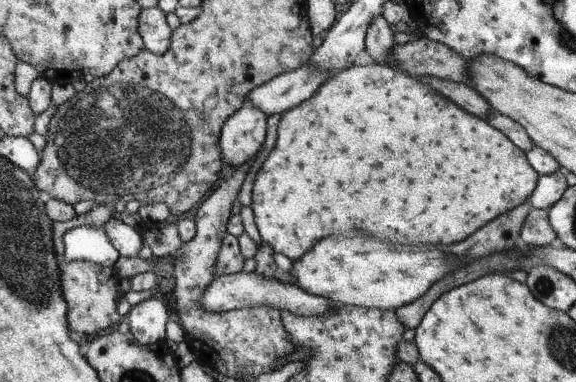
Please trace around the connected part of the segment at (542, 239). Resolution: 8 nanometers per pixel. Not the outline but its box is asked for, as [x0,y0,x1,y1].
[520,207,558,246]

